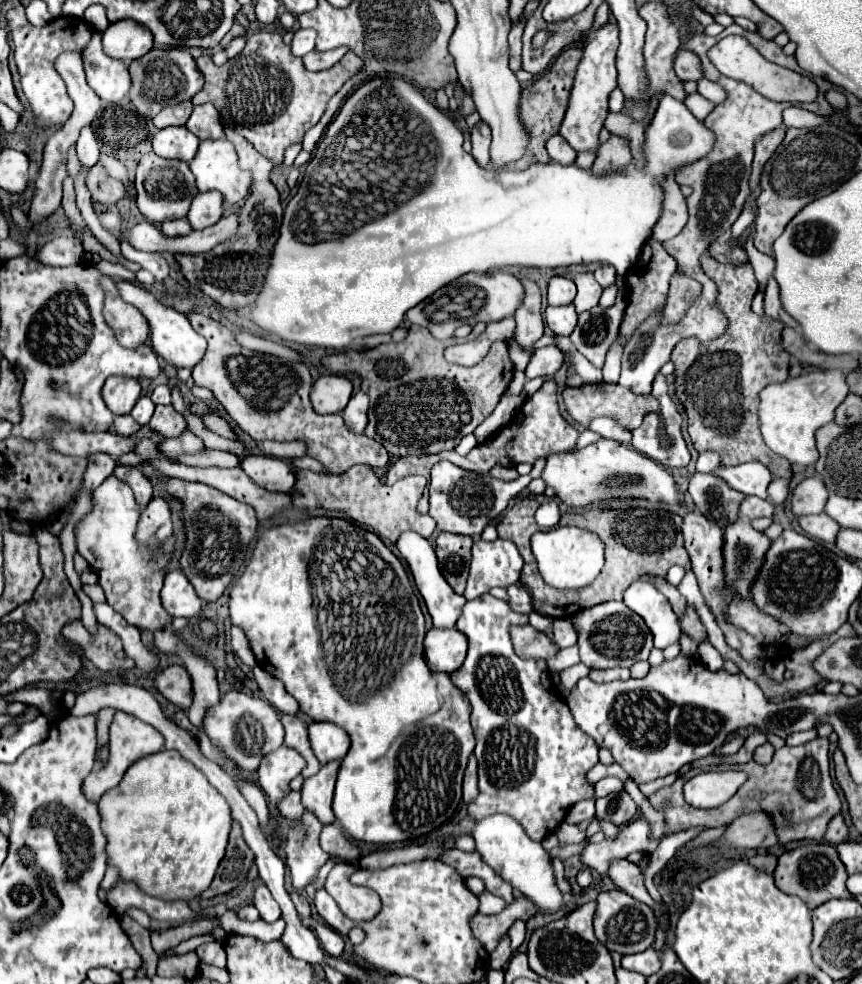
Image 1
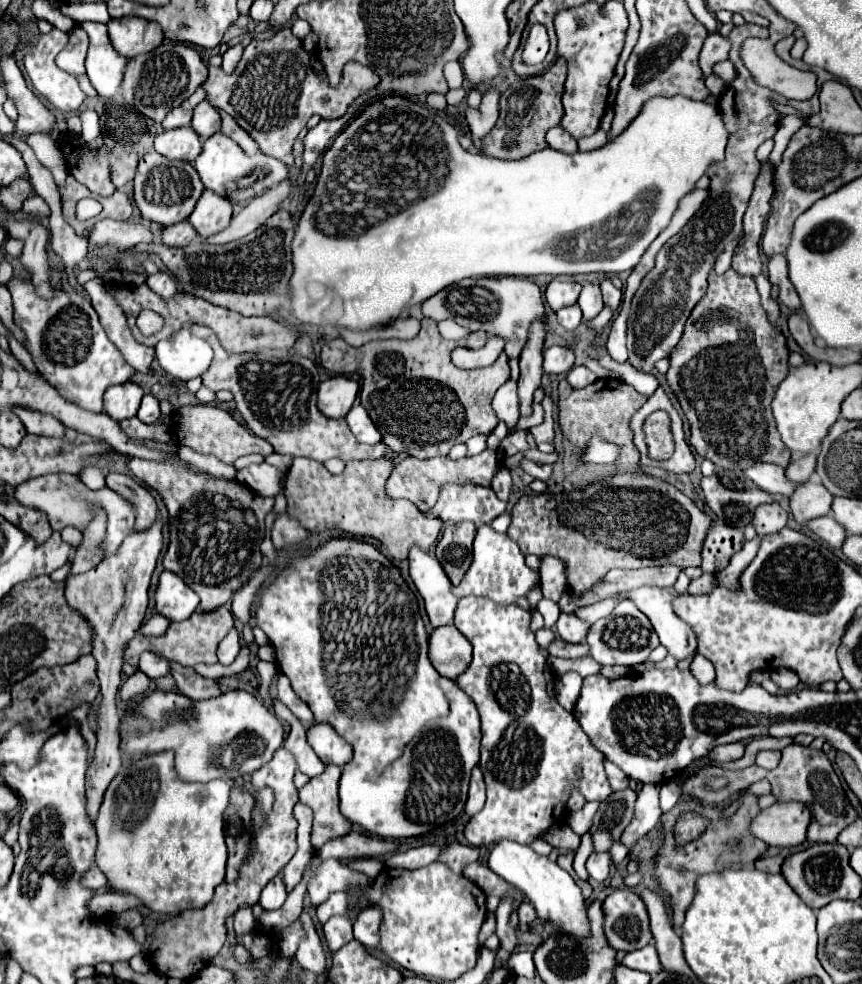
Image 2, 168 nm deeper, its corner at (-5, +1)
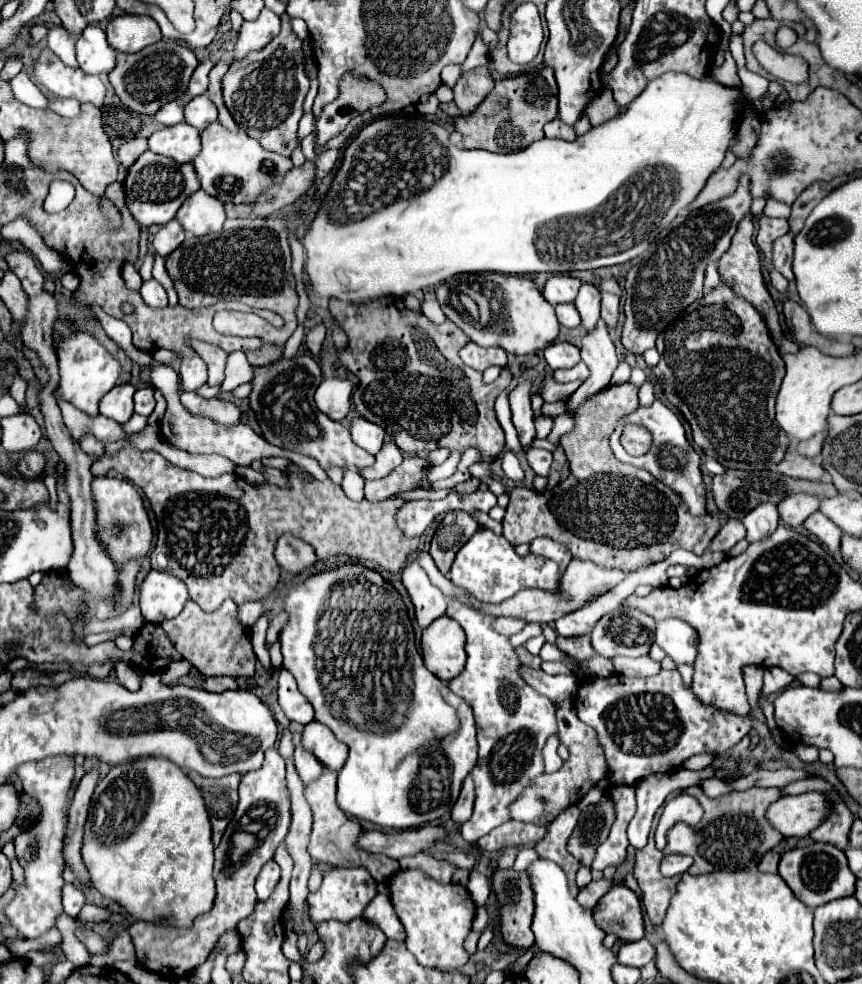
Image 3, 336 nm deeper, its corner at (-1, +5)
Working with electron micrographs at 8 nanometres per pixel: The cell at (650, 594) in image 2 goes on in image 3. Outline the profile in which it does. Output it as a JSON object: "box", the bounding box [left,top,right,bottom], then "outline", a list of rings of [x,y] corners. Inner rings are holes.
{"box":[655,619,697,663],"outline":[[[681,619],[657,621],[655,643],[677,663],[693,663],[697,655],[697,633]]]}

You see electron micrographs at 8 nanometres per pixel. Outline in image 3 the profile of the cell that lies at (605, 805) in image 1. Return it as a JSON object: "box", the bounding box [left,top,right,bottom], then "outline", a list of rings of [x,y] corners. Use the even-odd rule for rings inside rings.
{"box":[569,797,615,865],"outline":[[[603,797],[597,805],[589,805],[581,811],[579,823],[571,835],[569,853],[579,859],[581,865],[591,865],[597,847],[607,841],[615,821],[615,803]]]}

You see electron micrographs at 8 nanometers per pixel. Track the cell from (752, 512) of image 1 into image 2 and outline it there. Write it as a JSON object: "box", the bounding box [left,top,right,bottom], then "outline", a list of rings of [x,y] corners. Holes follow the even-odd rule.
{"box":[753,503,787,535],"outline":[[[769,503],[769,505],[759,505],[753,517],[753,527],[757,535],[769,535],[777,533],[787,525],[787,511],[779,503]]]}

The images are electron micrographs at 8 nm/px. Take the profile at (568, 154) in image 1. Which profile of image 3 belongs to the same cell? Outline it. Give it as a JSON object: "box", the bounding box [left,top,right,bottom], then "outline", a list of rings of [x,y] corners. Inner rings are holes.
{"box":[545,119,575,141],"outline":[[[553,119],[545,125],[545,137],[555,137],[563,141],[573,141],[575,139],[575,129],[565,125],[561,119]]]}

